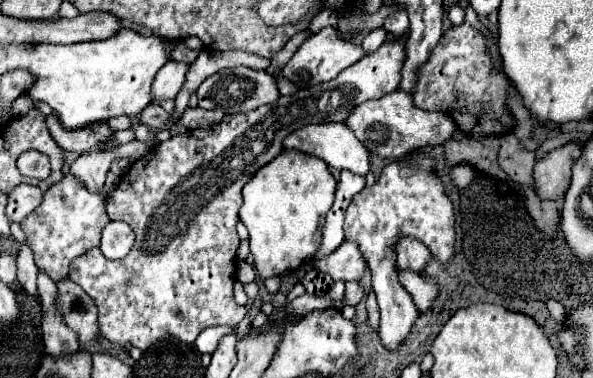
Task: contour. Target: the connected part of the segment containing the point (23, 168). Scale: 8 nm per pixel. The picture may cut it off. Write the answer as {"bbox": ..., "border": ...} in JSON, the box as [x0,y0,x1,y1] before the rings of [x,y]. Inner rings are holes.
{"bbox":[17,150,49,180],"border":[[[27,150],[19,156],[17,168],[25,176],[33,176],[33,178],[43,180],[49,176],[49,158],[37,150]]]}

